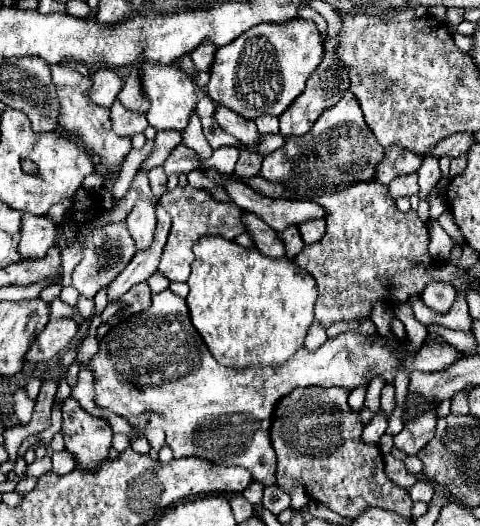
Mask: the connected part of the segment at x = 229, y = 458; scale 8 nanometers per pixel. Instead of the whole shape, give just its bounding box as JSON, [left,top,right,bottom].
[92,290,462,488]

